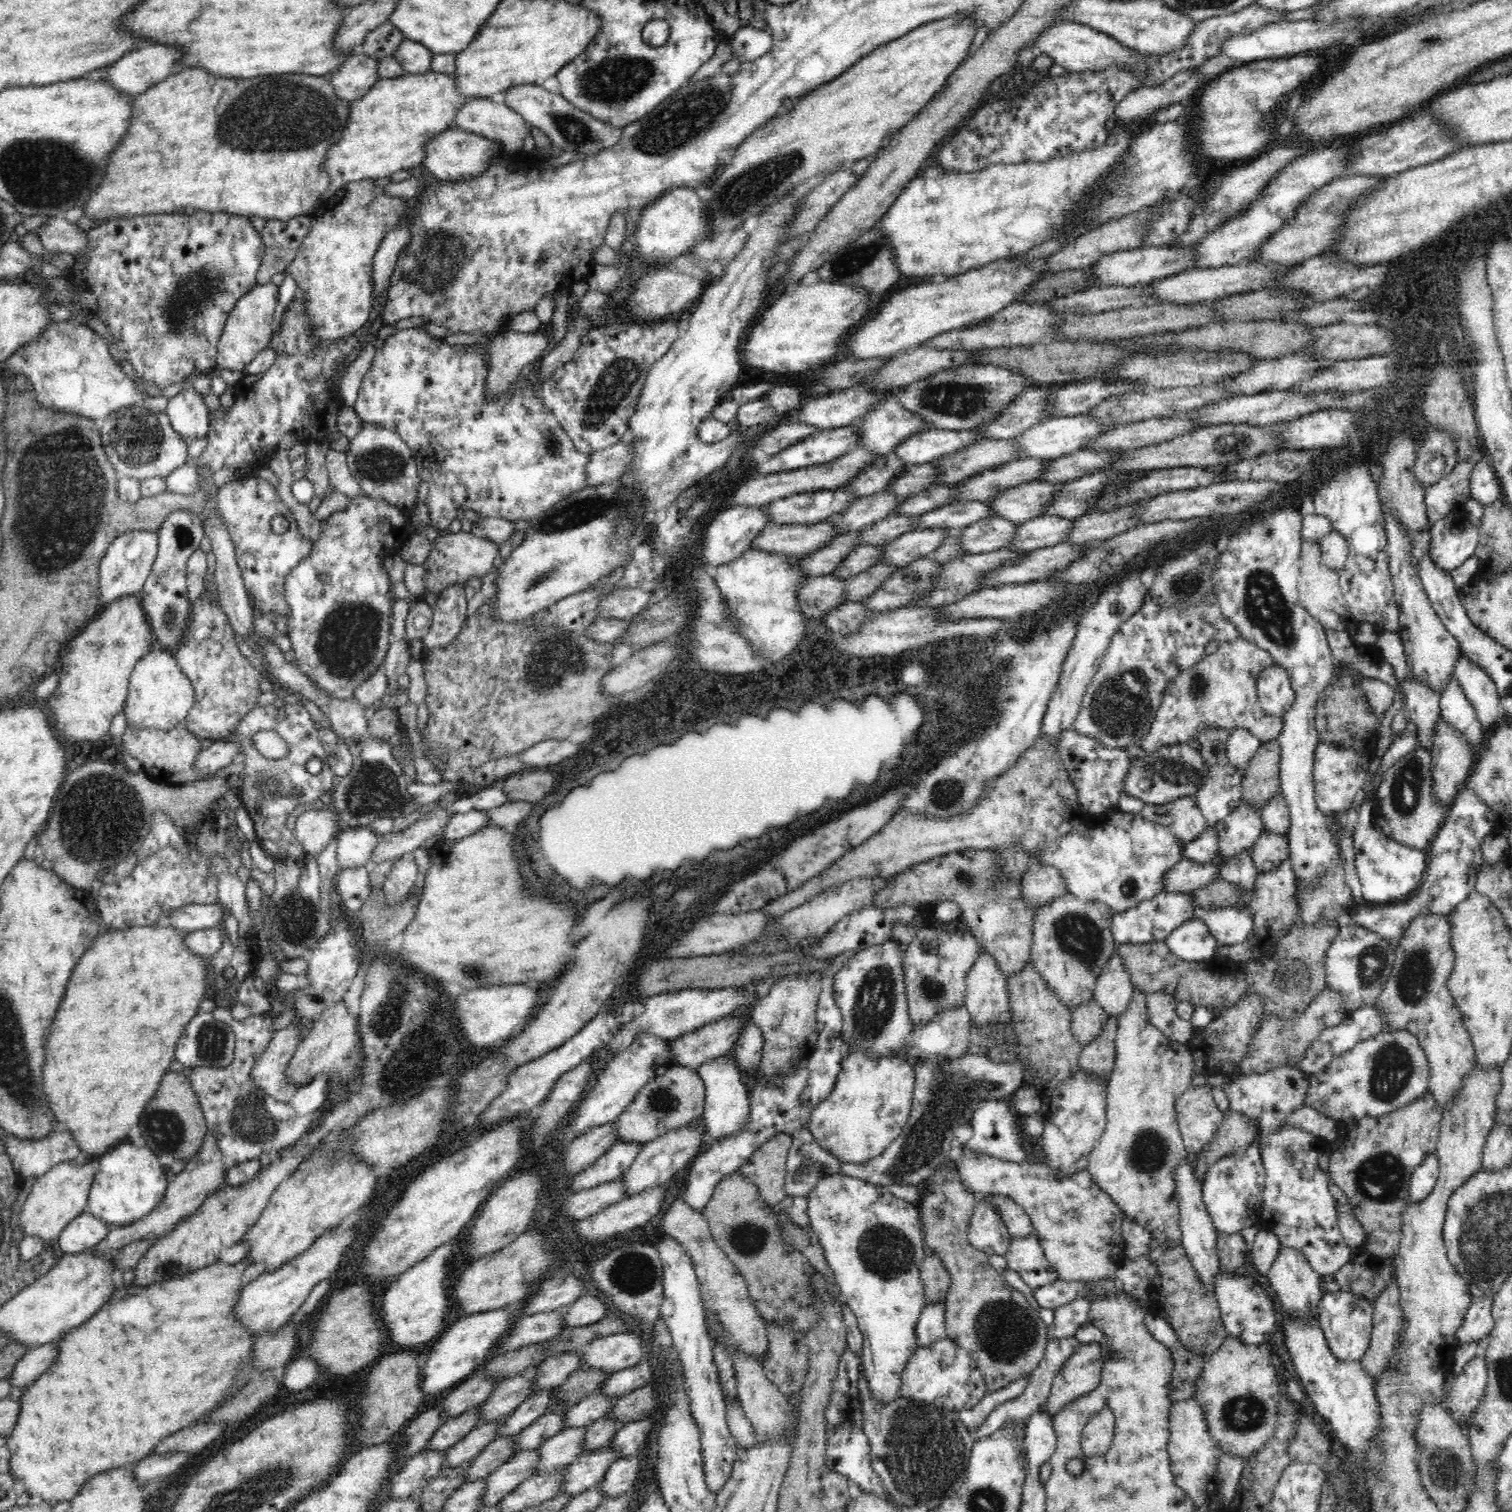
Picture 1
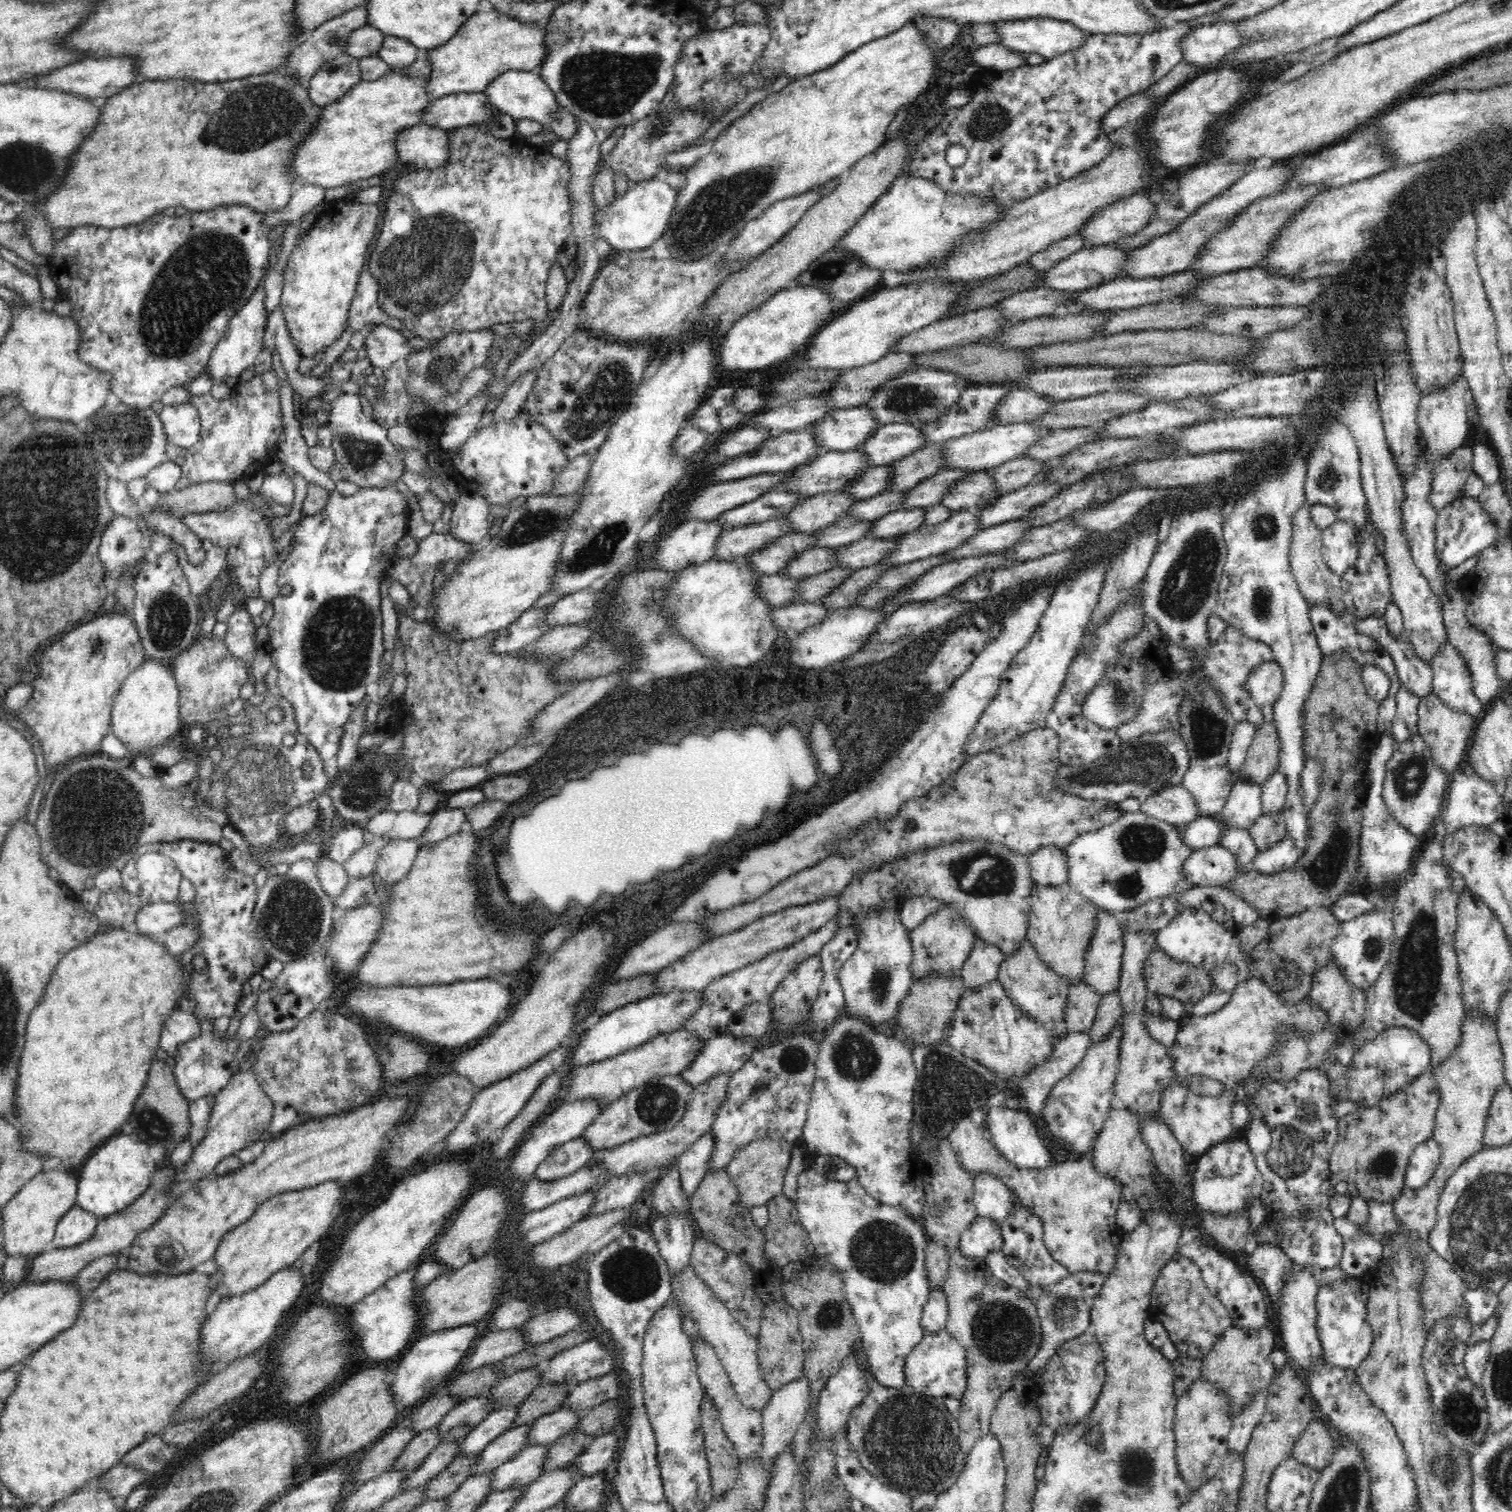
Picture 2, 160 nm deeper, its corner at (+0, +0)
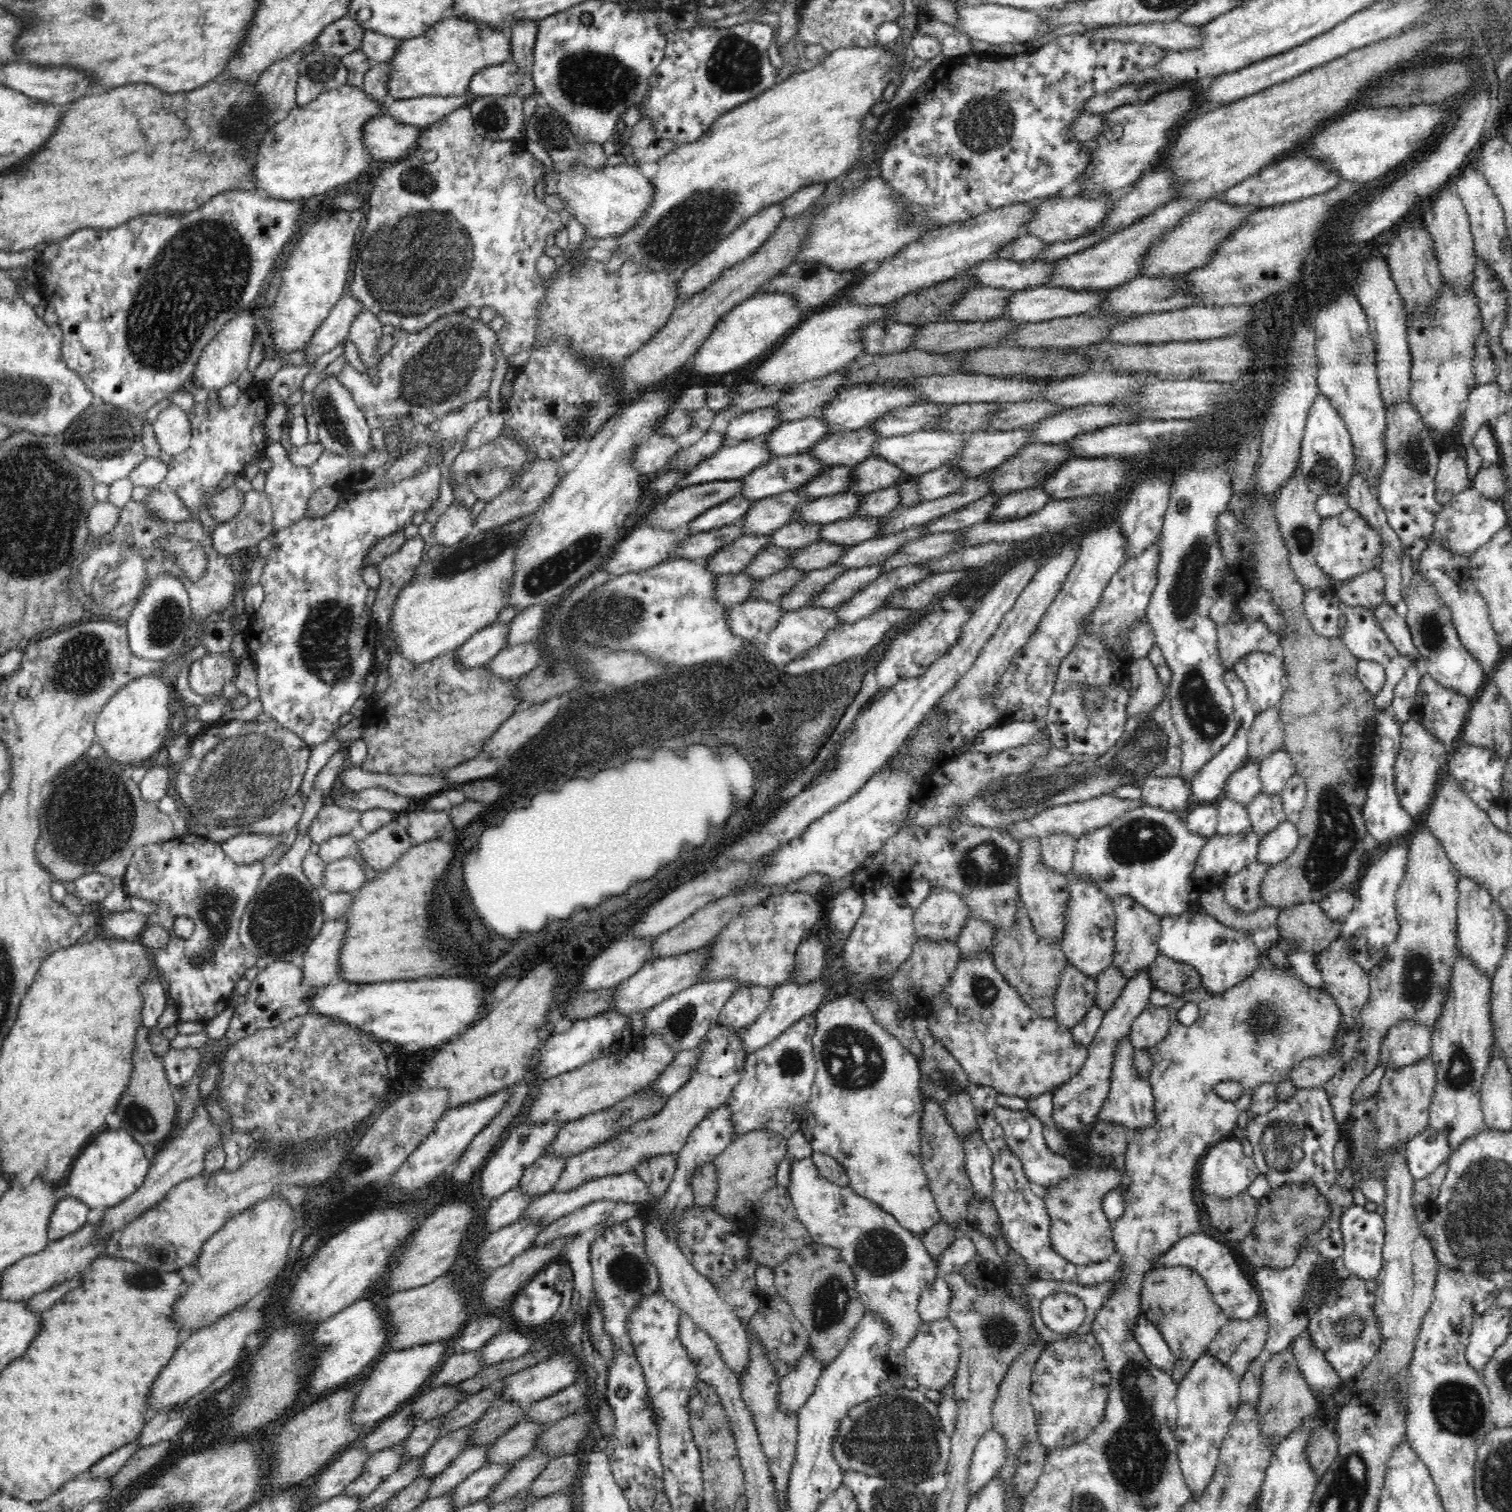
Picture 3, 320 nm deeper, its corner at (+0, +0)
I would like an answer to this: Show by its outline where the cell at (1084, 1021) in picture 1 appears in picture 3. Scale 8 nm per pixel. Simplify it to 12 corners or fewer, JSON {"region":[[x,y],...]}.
{"region":[[1068,963],[1055,1019],[1072,1029],[1094,1006],[1095,980]]}

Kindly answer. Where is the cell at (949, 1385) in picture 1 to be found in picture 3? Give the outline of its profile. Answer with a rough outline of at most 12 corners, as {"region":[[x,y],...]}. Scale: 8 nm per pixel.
{"region":[[948,1317],[922,1321],[905,1348],[918,1388],[953,1382],[960,1335]]}

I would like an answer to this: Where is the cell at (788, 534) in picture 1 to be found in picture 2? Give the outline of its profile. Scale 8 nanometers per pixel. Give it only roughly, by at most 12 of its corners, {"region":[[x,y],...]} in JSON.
{"region":[[785,518],[724,529],[714,559],[746,558],[794,530]]}

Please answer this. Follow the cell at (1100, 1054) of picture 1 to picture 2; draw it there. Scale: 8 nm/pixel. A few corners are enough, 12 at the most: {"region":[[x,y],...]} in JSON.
{"region":[[1119,992],[1100,1000],[1091,1043],[1106,1040],[1118,1027],[1123,1005]]}

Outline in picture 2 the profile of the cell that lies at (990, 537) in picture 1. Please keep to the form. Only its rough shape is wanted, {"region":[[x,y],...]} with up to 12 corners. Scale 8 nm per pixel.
{"region":[[976,512],[898,537],[882,564],[929,559],[962,546],[981,529]]}

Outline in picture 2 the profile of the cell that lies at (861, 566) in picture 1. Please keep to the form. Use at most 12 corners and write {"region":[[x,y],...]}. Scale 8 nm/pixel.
{"region":[[810,548],[800,552],[780,574],[803,576],[840,567],[836,550]]}

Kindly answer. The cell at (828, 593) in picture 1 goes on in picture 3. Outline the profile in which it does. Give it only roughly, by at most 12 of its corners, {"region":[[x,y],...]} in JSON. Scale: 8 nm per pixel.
{"region":[[743,572],[718,575],[714,596],[728,607],[752,599],[758,581]]}

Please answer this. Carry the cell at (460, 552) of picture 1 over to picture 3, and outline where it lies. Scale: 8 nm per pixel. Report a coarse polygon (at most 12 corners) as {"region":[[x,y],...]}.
{"region":[[417,535],[377,564],[372,604],[389,625],[397,593],[413,579],[426,542]]}

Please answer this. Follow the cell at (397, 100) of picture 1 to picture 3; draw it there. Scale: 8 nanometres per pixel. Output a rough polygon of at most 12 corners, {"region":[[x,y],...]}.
{"region":[[348,84],[294,107],[257,146],[255,188],[295,201],[356,180],[382,113]]}

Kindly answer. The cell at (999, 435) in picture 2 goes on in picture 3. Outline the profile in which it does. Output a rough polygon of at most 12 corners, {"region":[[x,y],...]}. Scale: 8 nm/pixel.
{"region":[[966,432],[881,438],[873,456],[916,478],[959,457]]}

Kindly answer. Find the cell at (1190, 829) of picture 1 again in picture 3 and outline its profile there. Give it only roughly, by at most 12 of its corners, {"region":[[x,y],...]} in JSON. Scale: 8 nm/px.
{"region":[[1154,776],[1142,804],[1184,814],[1191,790],[1181,777]]}

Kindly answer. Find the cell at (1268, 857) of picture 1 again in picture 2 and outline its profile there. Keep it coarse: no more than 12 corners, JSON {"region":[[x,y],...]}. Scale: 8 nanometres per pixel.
{"region":[[1280,811],[1262,813],[1249,828],[1258,850],[1287,835]]}

